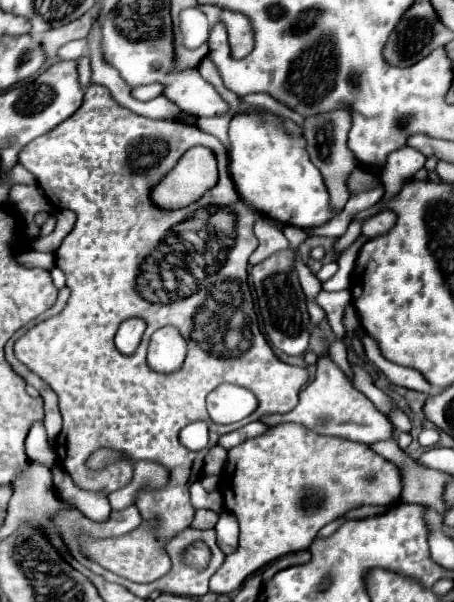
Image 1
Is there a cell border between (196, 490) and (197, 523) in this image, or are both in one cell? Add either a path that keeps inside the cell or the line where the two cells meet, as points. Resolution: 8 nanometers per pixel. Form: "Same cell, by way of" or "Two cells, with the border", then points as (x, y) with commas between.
Two cells, with the border (195, 510), (209, 509), (215, 511), (219, 516)

